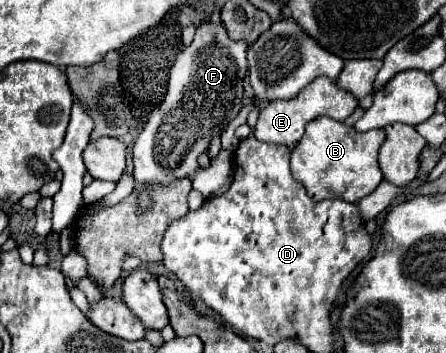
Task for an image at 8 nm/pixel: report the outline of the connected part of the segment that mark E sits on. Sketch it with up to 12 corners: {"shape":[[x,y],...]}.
{"shape":[[316,78],[262,108],[254,136],[292,148],[318,116],[344,122],[354,94]]}

